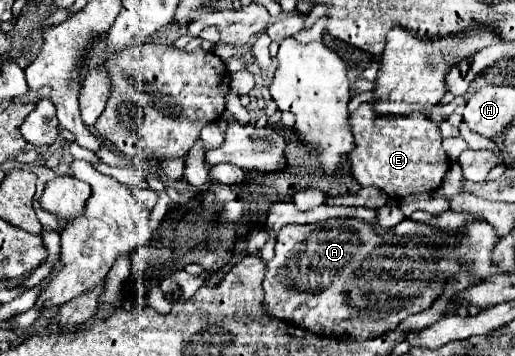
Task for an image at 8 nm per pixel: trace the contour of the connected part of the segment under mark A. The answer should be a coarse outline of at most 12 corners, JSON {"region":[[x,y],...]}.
{"region":[[286,224],[264,310],[352,340],[428,310],[498,236]]}

